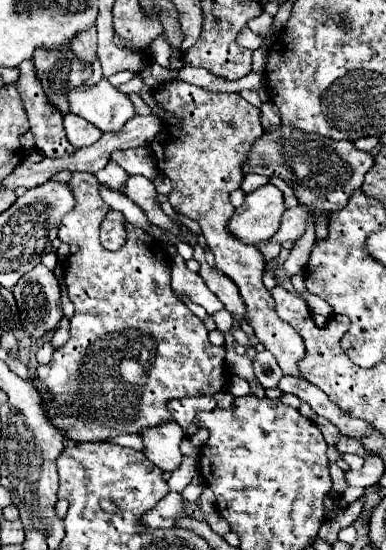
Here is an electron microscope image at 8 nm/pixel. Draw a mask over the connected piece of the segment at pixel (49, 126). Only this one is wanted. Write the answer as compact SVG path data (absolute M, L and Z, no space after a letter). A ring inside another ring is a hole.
M32 61L20 63L20 79L18 91L24 99L24 107L30 119L30 131L34 133L36 147L44 151L46 157L60 159L74 153L74 147L68 143L62 125L62 113L48 105L42 85L36 79Z

